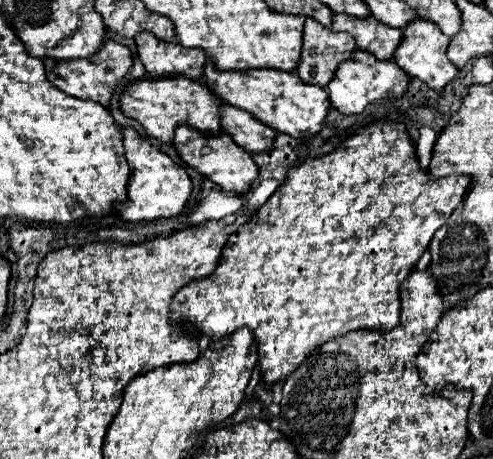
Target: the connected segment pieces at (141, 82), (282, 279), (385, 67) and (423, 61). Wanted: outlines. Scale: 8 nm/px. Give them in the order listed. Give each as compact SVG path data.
M171 76L171 78L139 78L133 80L123 94L119 96L121 112L133 120L137 120L151 138L161 142L171 142L173 132L179 124L189 124L201 132L217 134L219 126L219 106L221 100L201 82L185 78L185 76Z
M377 120L365 128L359 128L327 156L307 158L303 164L289 170L289 174L287 174L285 182L279 186L279 190L251 216L249 222L239 226L229 236L229 242L223 248L223 258L221 258L217 270L203 280L189 282L185 288L181 288L177 292L177 296L173 298L173 304L171 304L171 320L177 326L187 324L187 326L199 328L199 332L203 336L209 336L209 340L219 340L221 336L231 336L237 328L247 326L251 332L255 332L255 338L259 342L259 364L261 364L263 380L267 384L273 384L273 382L289 376L289 372L293 372L293 368L297 368L297 364L301 364L301 360L305 360L305 356L309 356L309 352L313 352L313 348L317 348L317 344L323 344L325 340L343 336L343 334L347 334L351 330L359 330L359 328L387 332L399 324L399 312L401 312L399 284L411 274L417 260L427 250L437 228L441 224L445 224L445 220L451 216L453 208L457 208L457 204L463 200L469 184L471 184L471 178L465 174L461 174L461 176L455 174L455 176L445 176L445 178L433 180L429 176L429 172L425 168L421 168L421 164L417 160L415 142L411 140L411 136L403 124L389 122L389 120Z
M353 50L351 58L345 64L339 64L333 80L327 84L327 94L331 106L341 114L359 114L367 104L385 96L403 96L409 86L409 76L393 60L377 60L371 52Z
M415 18L413 22L409 22L409 26L403 28L403 44L397 48L397 52L393 54L393 60L409 74L409 76L417 76L419 80L423 80L425 84L429 84L429 88L441 92L443 86L447 82L451 82L453 78L459 76L459 70L453 66L453 62L445 56L445 48L449 46L449 38L437 28L437 24L423 20L423 18Z

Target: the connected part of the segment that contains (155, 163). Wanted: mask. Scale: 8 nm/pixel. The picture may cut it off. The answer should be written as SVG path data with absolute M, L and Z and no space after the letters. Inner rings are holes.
M123 128L123 146L125 146L125 158L129 162L131 174L127 182L127 202L117 204L117 212L129 220L129 222L139 222L139 220L155 220L155 218L173 218L181 214L187 198L191 196L191 180L179 164L175 164L165 152L161 152L155 144L149 140L141 138L137 130L133 128Z

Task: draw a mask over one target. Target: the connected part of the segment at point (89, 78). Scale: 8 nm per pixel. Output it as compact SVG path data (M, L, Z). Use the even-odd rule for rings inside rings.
M103 46L101 50L97 50L97 56L89 56L89 58L75 58L75 60L43 60L45 64L45 72L51 84L55 84L57 88L61 88L63 92L75 96L75 98L83 98L83 100L97 100L103 106L109 106L111 94L115 88L115 84L127 74L127 70L133 64L131 58L131 50L127 46Z

